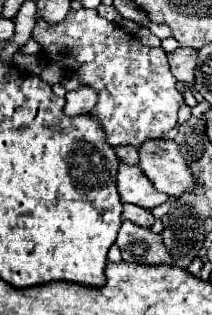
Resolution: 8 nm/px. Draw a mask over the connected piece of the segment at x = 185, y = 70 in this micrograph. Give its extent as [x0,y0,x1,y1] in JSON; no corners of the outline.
[168,47,196,85]

